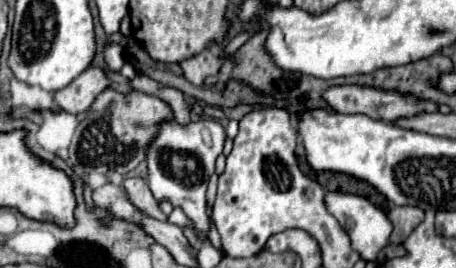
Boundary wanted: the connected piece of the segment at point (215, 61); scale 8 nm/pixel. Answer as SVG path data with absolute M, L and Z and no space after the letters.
M204 49L202 53L186 59L180 63L182 67L182 75L194 83L194 85L202 85L206 77L210 75L218 75L222 63L226 61L226 57L220 57L216 53L212 53L210 49Z

